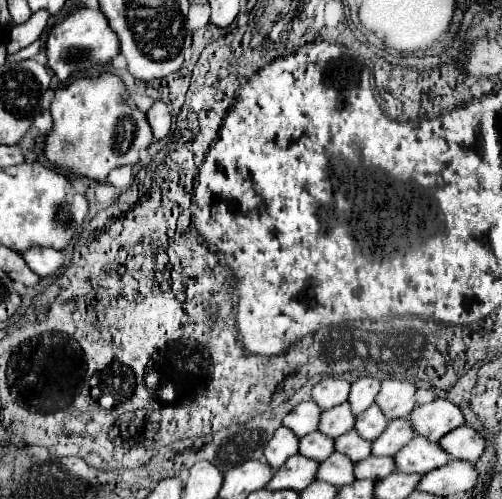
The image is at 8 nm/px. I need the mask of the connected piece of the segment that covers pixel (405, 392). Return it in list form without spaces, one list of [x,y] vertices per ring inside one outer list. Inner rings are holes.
[[[383,379],[375,403],[387,419],[407,417],[415,407],[415,385],[399,379]]]

